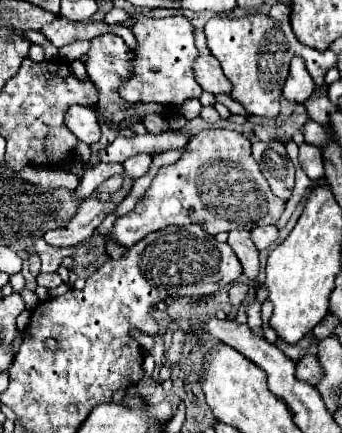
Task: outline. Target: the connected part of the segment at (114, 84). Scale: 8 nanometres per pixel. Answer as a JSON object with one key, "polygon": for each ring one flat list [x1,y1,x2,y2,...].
{"polygon":[[102,34,90,40,90,50,86,54,86,72,100,92,98,108,102,114,110,116,116,110,134,108,118,98,118,84,130,76,130,48,116,34]]}

